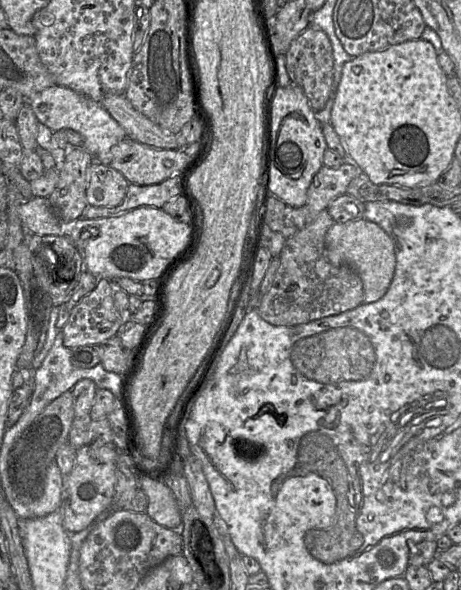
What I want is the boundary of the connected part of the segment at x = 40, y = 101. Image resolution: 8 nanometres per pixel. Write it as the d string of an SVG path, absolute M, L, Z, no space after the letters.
M53 85L27 100L39 123L47 126L52 132L71 129L83 136L82 149L87 151L96 162L110 165L111 149L126 137L123 128L111 117L108 111L91 98L70 88Z

